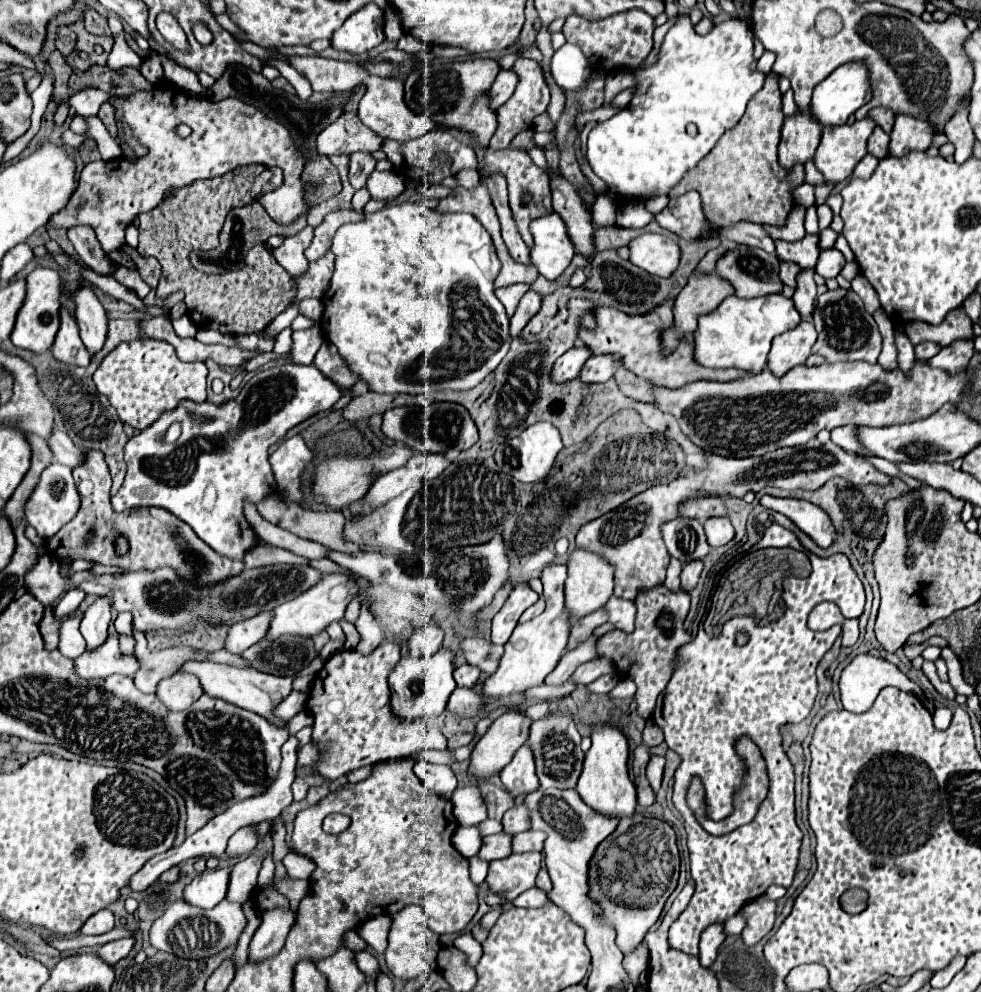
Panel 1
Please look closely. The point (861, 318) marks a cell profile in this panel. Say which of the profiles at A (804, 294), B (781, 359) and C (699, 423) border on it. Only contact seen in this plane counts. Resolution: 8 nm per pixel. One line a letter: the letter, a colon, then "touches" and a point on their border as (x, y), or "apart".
A: touches (813, 309)
B: touches (817, 335)
C: touches (852, 362)

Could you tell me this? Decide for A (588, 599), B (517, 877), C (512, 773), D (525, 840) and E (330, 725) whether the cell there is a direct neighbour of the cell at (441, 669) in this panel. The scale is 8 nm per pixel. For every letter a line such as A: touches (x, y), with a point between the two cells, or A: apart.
A: apart
B: apart
C: apart
D: apart
E: touches (389, 699)

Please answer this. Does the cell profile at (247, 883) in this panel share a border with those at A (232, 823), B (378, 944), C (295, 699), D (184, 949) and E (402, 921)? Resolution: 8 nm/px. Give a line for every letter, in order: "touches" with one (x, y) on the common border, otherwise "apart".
A: apart
B: apart
C: apart
D: touches (234, 901)
E: apart

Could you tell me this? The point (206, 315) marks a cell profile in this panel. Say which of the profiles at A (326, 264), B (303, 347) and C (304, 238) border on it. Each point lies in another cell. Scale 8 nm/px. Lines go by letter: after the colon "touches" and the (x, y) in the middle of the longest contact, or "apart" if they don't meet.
A: touches (296, 289)
B: apart
C: touches (281, 266)

